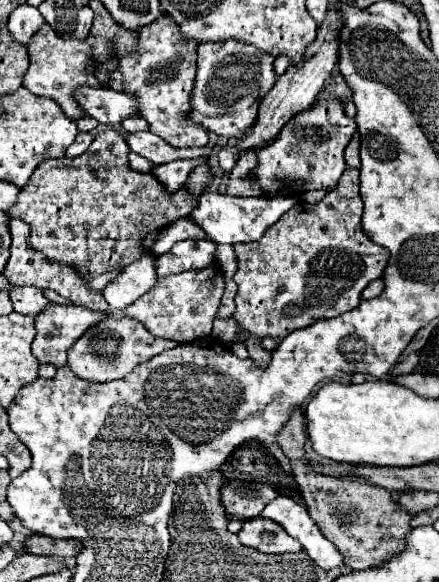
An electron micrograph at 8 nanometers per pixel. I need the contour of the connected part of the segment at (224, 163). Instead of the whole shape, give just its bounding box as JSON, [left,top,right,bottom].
[218,149,236,172]

